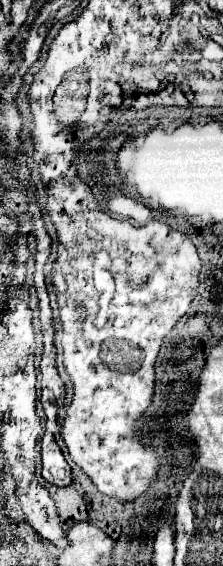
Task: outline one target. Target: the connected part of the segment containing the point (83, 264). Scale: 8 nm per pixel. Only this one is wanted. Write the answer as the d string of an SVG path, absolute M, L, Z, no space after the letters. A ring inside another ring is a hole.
M110 216L108 218L108 228L106 228L106 242L64 242L58 240L57 244L57 257L52 264L52 284L56 290L53 290L57 300L51 302L51 306L57 306L53 309L53 327L54 332L54 345L61 348L63 352L63 366L66 366L66 372L70 374L72 382L74 382L74 400L66 412L64 424L62 424L62 440L68 448L70 458L90 476L90 480L96 484L96 488L112 498L118 498L120 502L134 502L136 498L140 498L150 484L156 480L158 468L160 468L160 460L154 452L152 446L146 446L134 432L136 432L136 420L140 420L146 412L146 408L152 404L152 396L154 396L154 364L158 358L158 350L162 346L164 336L176 326L176 322L188 312L192 298L198 292L198 284L200 284L200 268L202 268L202 260L196 252L196 246L192 244L192 240L182 234L172 230L168 224L164 222L150 222L142 228L134 228L132 224L124 222L124 220L114 220Z

